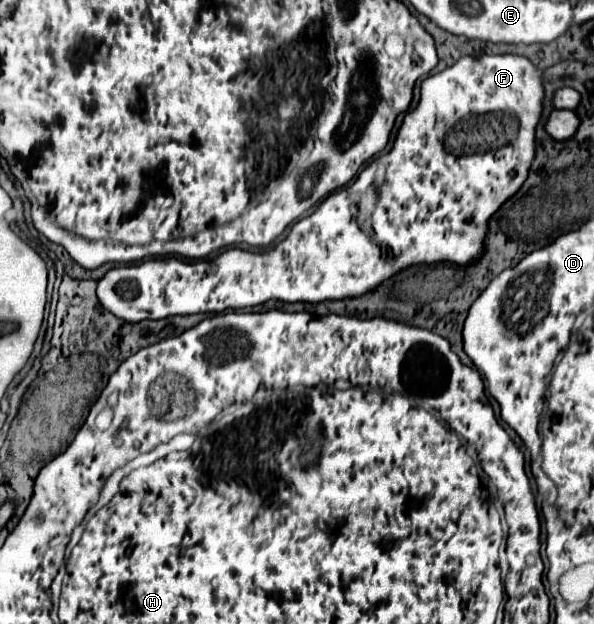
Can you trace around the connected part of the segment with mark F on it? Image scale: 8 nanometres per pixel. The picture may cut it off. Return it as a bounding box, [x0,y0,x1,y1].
[97,57,543,323]

